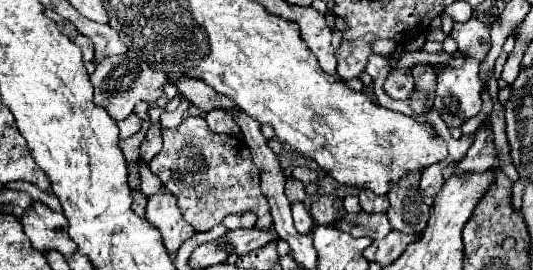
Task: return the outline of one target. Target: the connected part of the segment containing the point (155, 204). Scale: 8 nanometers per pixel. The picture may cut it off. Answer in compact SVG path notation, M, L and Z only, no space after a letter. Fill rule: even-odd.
M169 191L157 193L149 199L145 217L151 225L155 225L161 231L163 245L169 253L177 253L183 241L191 239L195 233L195 229L185 223L177 201L173 199L173 195L169 195Z

